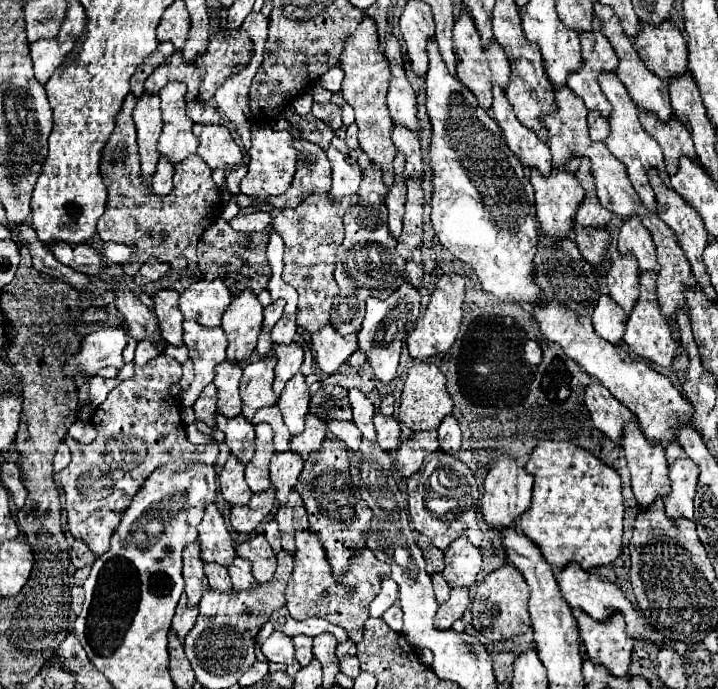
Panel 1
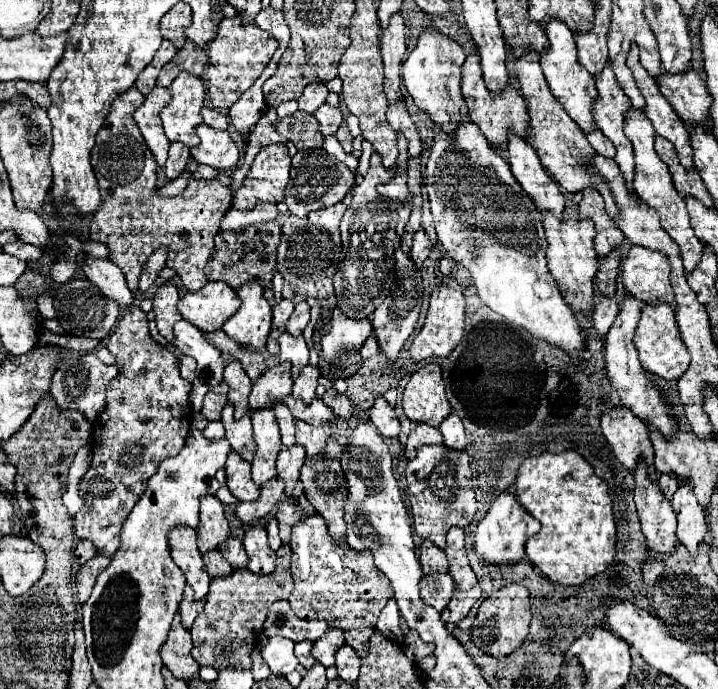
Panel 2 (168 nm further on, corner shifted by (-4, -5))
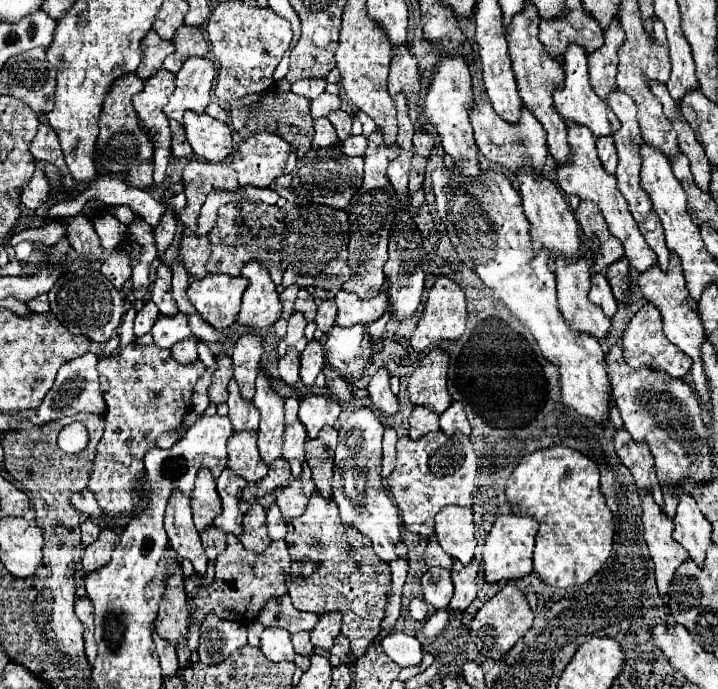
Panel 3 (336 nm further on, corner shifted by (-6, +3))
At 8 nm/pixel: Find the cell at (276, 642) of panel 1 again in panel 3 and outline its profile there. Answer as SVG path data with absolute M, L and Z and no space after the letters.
M265 629L261 635L261 651L271 661L295 661L297 657L291 645L291 633L285 629Z

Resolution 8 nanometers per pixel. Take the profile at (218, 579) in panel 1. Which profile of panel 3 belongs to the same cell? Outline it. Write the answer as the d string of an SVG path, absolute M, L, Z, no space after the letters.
M209 527L205 533L201 533L201 541L203 541L203 547L205 547L205 553L207 553L209 561L215 561L215 557L221 551L225 551L225 547L227 547L225 533L215 529L215 527Z

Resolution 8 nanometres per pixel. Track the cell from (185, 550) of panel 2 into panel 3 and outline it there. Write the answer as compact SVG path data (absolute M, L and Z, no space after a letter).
M173 491L167 513L165 513L165 531L169 537L169 545L177 551L179 557L189 559L197 575L205 575L207 571L207 557L199 539L199 533L193 525L191 501L179 491Z

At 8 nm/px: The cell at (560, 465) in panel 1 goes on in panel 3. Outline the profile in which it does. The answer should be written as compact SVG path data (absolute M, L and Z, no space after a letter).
M549 447L525 455L505 481L505 497L513 513L531 515L539 521L539 533L535 537L533 567L541 579L553 587L581 585L589 581L607 561L613 543L613 515L605 505L605 497L599 489L599 469L583 453L569 447Z

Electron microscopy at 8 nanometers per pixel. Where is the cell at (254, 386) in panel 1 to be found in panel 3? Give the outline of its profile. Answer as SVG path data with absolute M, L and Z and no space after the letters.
M289 349L285 357L279 359L279 377L289 385L299 381L299 353L295 349Z

